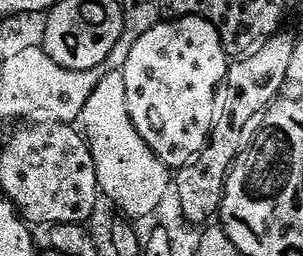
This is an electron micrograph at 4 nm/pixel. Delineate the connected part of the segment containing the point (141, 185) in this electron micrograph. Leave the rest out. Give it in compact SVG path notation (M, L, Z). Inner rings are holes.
M109 72L92 90L88 106L84 106L80 117L81 127L90 153L96 162L96 178L103 197L106 196L123 212L123 217L150 216L162 204L162 199L172 192L172 172L140 138L132 118L128 114L128 94L124 91L121 72Z

